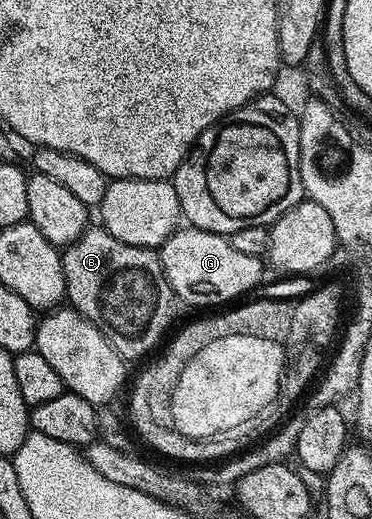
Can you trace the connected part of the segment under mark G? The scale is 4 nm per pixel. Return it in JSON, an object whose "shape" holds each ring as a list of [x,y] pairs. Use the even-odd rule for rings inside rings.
{"shape":[[[180,227],[158,250],[167,282],[180,302],[223,307],[242,298],[263,277],[264,262],[253,255],[229,247],[226,236],[190,227]],[[235,297],[235,298],[234,298]],[[227,301],[227,302],[226,302]]]}

